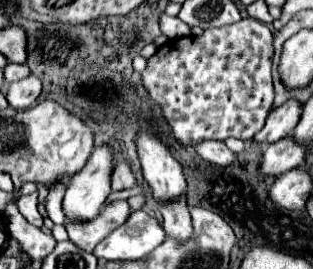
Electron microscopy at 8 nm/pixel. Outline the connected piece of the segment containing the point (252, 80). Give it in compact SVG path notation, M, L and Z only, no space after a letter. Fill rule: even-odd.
M242 18L230 26L208 28L200 36L168 40L148 58L142 86L162 108L176 140L190 146L202 138L226 140L228 136L250 142L264 126L274 100L272 38L266 24Z

